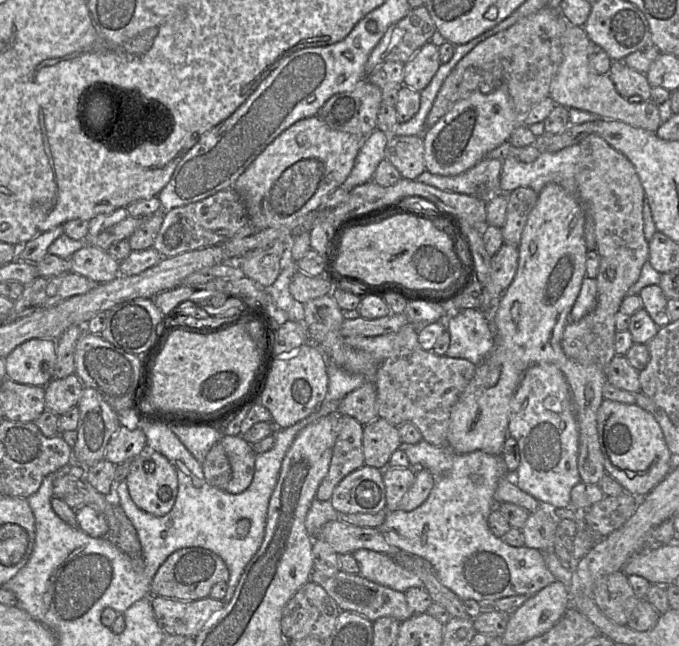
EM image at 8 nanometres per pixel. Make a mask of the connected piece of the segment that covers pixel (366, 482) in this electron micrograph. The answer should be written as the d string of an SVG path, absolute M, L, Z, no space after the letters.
M363 465L343 478L330 499L342 514L377 514L386 510L386 491L382 470Z

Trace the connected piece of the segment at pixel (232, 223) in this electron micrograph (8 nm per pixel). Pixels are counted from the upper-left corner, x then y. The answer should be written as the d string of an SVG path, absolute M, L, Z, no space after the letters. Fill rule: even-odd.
M228 188L201 201L164 212L164 220L152 245L163 257L211 247L232 238L248 222L246 208L237 192Z

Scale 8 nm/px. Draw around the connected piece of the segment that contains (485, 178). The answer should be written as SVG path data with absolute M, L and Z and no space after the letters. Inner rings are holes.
M484 158L472 168L456 176L434 175L424 171L416 181L445 192L475 196L486 203L500 191L502 161Z

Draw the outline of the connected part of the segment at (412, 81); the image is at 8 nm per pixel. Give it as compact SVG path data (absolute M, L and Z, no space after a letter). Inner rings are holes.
M432 42L426 43L405 63L404 86L421 92L431 82L441 64L439 47Z

